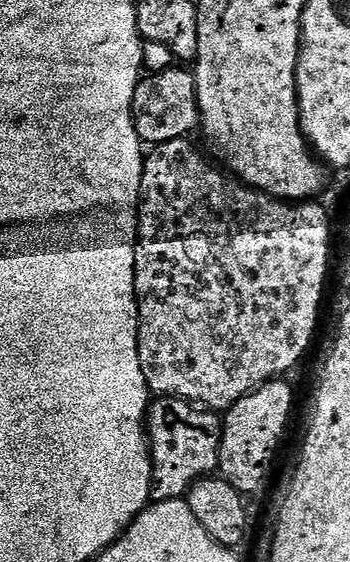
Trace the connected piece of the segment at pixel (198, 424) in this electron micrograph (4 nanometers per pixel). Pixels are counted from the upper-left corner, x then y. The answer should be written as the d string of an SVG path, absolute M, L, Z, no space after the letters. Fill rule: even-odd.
M158 397L146 408L144 424L150 450L150 498L163 503L181 499L198 479L218 471L222 419L217 414L182 399Z

